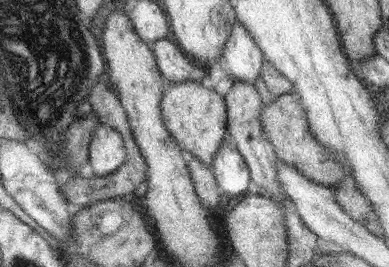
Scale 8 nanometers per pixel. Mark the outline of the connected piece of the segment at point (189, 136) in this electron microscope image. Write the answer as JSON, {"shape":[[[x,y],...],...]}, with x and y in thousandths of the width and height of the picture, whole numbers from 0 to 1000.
{"shape":[[[445,311],[424,333],[419,446],[445,513],[470,543],[470,573],[486,566],[532,625],[553,625],[553,596],[578,536],[573,513],[589,491],[589,401],[578,363],[517,326],[517,311]]]}

